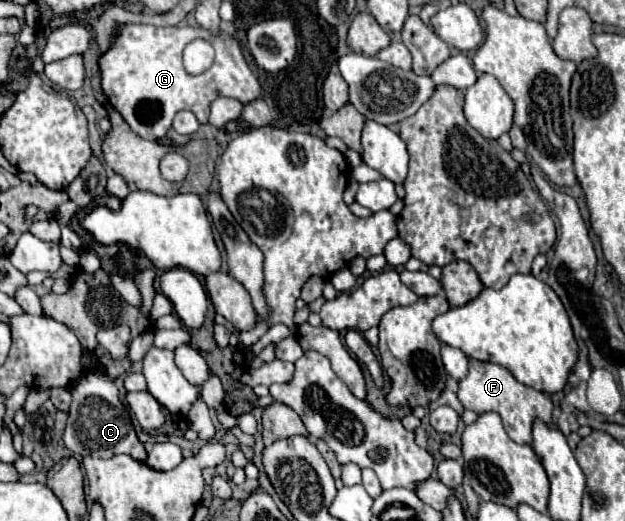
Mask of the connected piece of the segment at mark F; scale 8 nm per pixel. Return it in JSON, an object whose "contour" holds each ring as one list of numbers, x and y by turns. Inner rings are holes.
{"contour":[[470,360,470,370,468,370,468,376,460,382,458,398,464,404,464,408,474,410,476,414,486,414,486,412,500,414,508,436,518,444,530,444,532,442,534,420,542,420,548,426,554,424,554,420,552,420,554,404,552,404,550,396,520,384,504,366,494,364,494,362]]}

